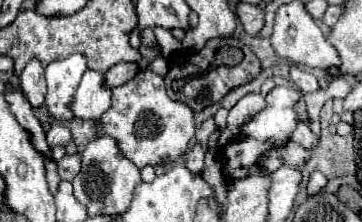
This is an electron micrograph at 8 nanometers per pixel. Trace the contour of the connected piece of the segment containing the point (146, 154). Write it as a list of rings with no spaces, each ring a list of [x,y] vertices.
[[[139,70],[129,82],[113,88],[113,104],[101,116],[101,134],[113,136],[123,154],[137,168],[147,164],[167,164],[177,160],[187,150],[189,140],[195,134],[195,114],[187,104],[167,96],[159,74]]]

